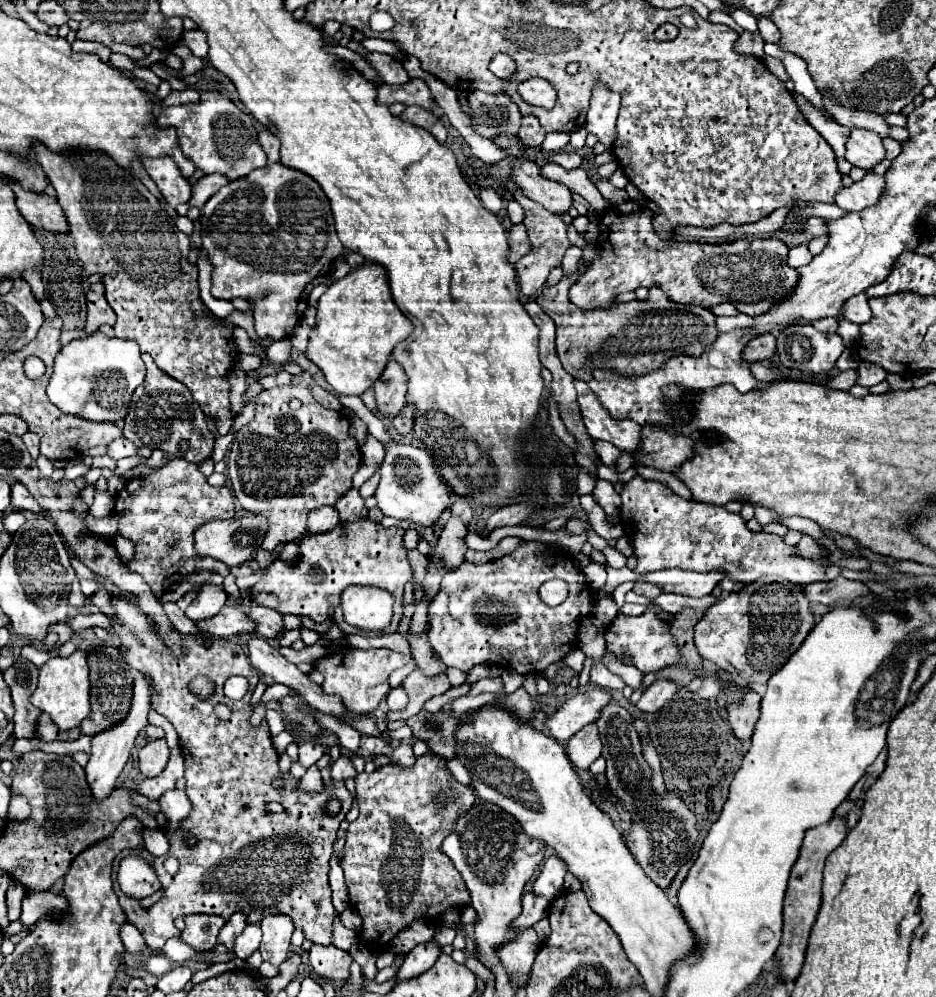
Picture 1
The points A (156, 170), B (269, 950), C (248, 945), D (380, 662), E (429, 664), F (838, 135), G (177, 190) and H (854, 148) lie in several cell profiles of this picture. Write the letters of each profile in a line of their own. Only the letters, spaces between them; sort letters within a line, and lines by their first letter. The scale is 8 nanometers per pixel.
A G
B
C
D
E
F
H

